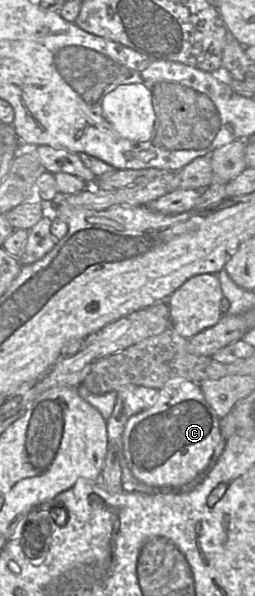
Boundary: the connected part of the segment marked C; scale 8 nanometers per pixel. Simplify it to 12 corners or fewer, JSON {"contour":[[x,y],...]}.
{"contour":[[175,380],[128,419],[144,484],[184,487],[221,439],[198,383]]}

